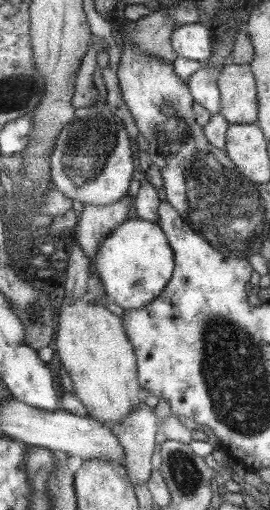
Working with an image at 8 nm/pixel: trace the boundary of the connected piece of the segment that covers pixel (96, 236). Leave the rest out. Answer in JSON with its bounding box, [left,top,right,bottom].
[75,194,132,262]

